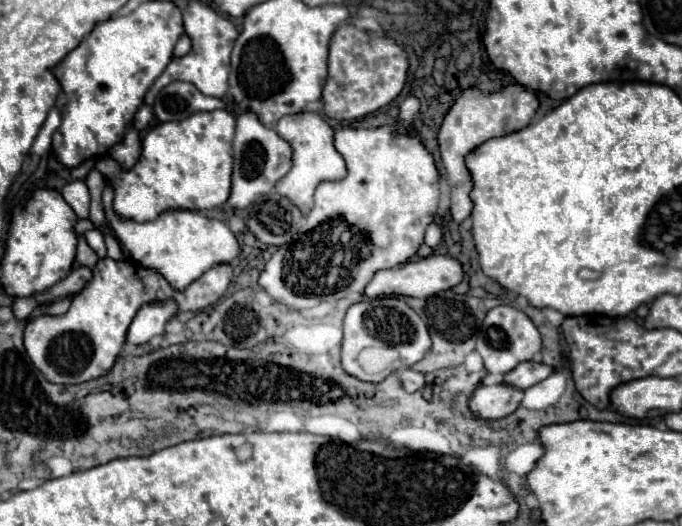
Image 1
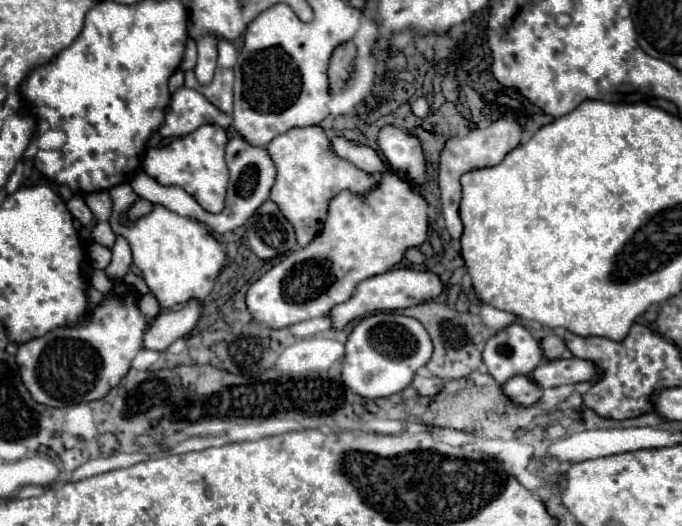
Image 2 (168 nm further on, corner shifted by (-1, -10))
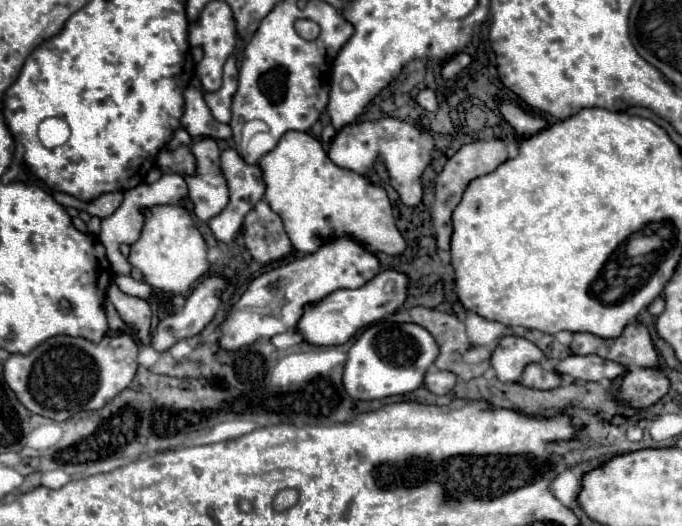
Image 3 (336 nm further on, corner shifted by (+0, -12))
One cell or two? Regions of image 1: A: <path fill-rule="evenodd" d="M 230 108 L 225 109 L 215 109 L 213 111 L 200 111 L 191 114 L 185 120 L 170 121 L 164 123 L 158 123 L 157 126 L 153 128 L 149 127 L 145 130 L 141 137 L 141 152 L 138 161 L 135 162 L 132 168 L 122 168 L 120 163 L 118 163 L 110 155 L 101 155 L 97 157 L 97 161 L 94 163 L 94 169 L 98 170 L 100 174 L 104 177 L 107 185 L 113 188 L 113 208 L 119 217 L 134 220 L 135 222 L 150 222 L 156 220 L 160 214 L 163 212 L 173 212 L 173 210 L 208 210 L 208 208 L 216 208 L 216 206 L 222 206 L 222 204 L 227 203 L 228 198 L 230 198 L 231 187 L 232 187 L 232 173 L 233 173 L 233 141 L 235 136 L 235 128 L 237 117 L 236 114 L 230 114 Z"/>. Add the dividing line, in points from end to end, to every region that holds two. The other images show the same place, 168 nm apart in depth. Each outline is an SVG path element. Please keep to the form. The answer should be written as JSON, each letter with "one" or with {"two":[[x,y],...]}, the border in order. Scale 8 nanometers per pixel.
{"A":"one"}

